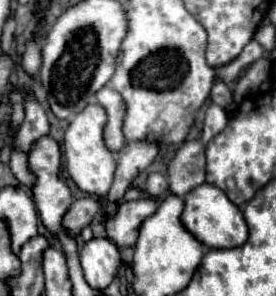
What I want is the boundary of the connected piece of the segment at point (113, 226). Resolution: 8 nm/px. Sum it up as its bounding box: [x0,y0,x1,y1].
[104,198,158,248]

